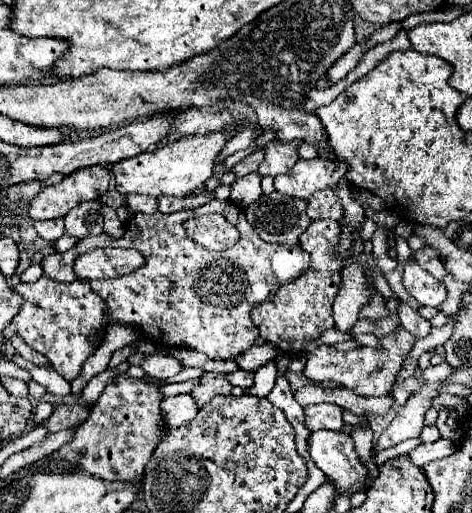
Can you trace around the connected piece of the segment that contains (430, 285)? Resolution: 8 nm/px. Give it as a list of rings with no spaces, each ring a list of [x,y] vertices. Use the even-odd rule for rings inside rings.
[[[407,260],[405,270],[403,270],[403,286],[411,292],[411,296],[421,304],[421,306],[433,306],[441,308],[441,304],[447,298],[447,290],[441,282],[437,282],[431,274],[427,274],[417,260]]]

